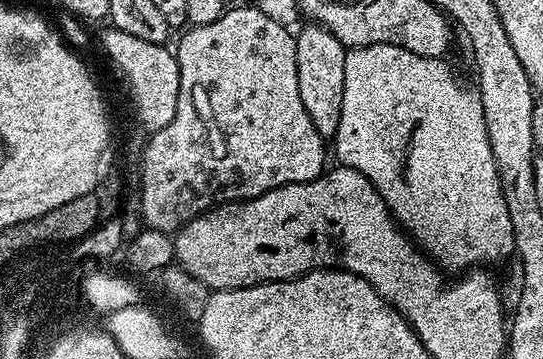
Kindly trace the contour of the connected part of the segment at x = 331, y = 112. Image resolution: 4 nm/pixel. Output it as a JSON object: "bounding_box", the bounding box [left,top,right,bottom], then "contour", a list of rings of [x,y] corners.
{"bounding_box":[295,24,346,139],"contour":[[[305,24],[301,33],[295,34],[298,59],[298,95],[302,95],[302,107],[314,123],[314,131],[325,139],[335,138],[338,119],[342,119],[342,91],[346,91],[346,47],[323,25]]]}

